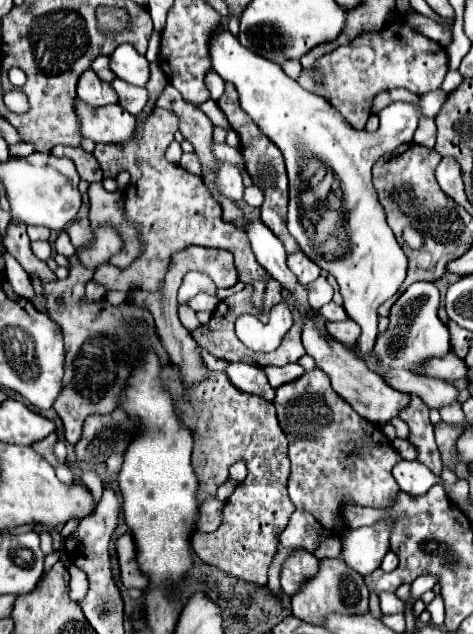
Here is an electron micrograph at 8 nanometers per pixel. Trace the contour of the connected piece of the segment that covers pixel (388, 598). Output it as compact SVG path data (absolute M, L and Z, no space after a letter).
M380 593L380 607L384 615L394 615L394 613L404 613L406 603L392 593Z

